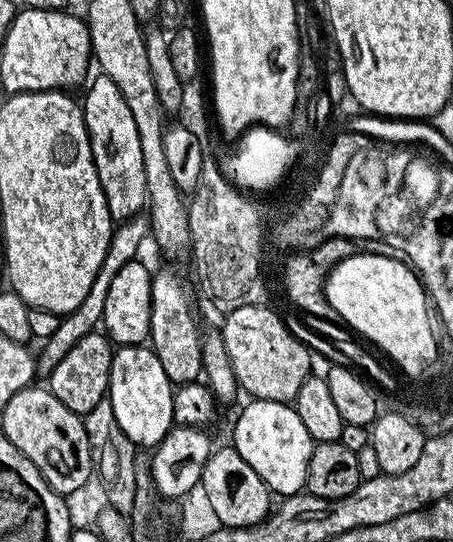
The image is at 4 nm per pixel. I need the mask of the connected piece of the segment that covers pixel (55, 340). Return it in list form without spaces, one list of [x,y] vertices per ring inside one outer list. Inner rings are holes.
[[[140,214],[130,218],[128,221],[121,222],[112,233],[110,247],[107,248],[106,257],[103,260],[102,267],[99,268],[98,275],[95,276],[94,284],[90,287],[90,292],[82,303],[74,310],[67,314],[60,322],[57,331],[50,337],[48,341],[43,342],[42,351],[37,352],[36,374],[40,377],[47,377],[52,373],[54,367],[62,361],[67,351],[70,351],[74,344],[78,343],[78,339],[82,339],[90,332],[93,332],[103,320],[106,296],[110,291],[111,280],[114,279],[118,271],[126,265],[126,263],[135,260],[139,256],[139,249],[145,239],[151,234],[151,220],[145,215]]]

